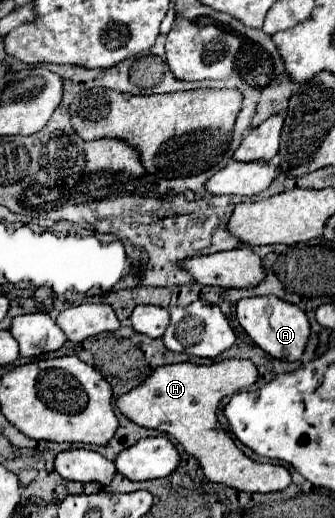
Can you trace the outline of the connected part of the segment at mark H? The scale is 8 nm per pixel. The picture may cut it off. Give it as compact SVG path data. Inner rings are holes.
M224 359L210 365L174 363L154 369L136 389L116 397L116 407L132 423L166 433L180 443L188 455L192 455L208 481L220 483L246 493L270 493L282 491L290 485L290 473L282 465L262 465L246 457L236 443L220 429L216 419L218 403L224 395L232 395L238 389L250 387L258 377L254 363L246 359Z

